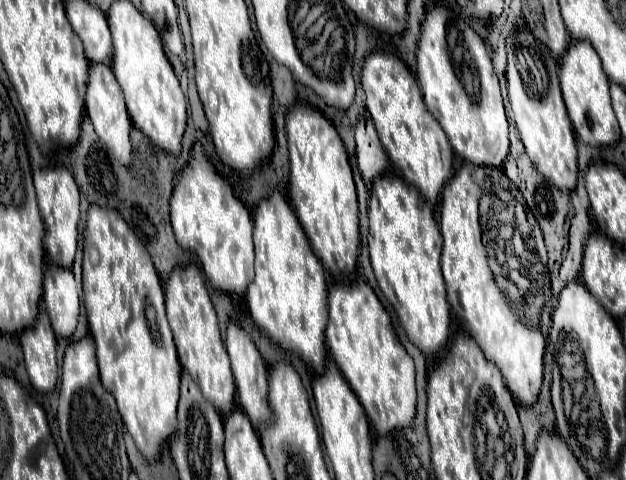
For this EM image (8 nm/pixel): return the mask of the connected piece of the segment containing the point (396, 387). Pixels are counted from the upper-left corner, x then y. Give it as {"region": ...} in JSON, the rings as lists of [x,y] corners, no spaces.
{"region":[[[349,280],[347,286],[337,286],[329,292],[325,342],[343,378],[359,396],[373,430],[381,436],[393,430],[407,430],[413,424],[417,408],[415,366],[403,344],[397,340],[387,310],[365,280]]]}

